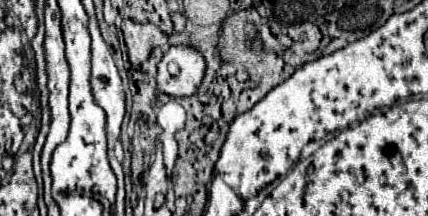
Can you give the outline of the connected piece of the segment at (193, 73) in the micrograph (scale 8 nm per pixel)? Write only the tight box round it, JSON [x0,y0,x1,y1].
[158,45,206,97]

